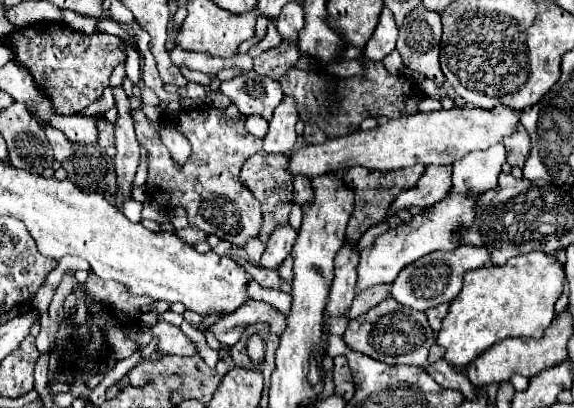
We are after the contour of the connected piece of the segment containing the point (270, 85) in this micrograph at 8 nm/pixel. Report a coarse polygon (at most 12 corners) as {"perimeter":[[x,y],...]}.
{"perimeter":[[256,71],[222,81],[220,91],[244,113],[272,119],[280,83]]}

